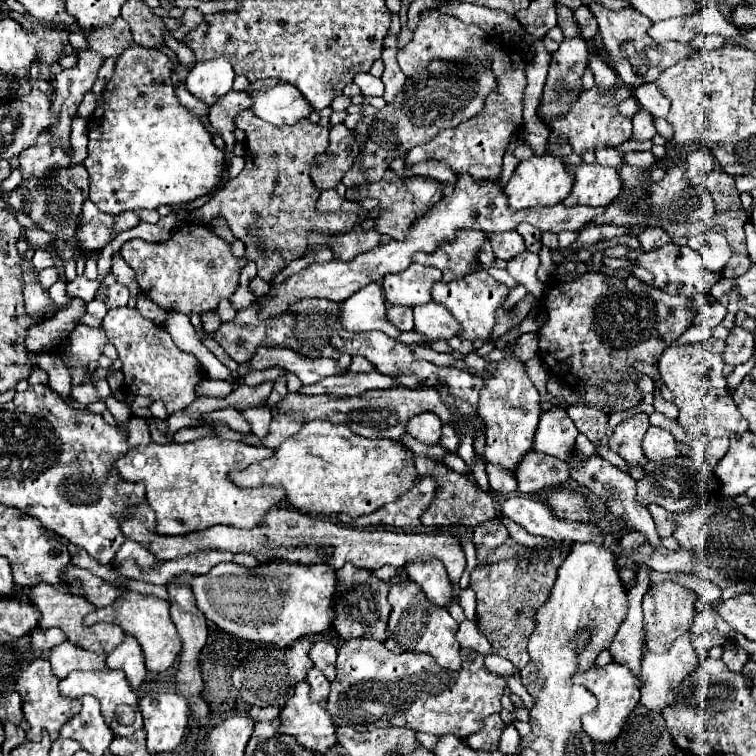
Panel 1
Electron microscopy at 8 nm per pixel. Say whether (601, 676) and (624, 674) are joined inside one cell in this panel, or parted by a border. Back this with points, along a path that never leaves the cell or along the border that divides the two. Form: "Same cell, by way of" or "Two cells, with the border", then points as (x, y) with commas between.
Same cell, by way of (612, 675)

